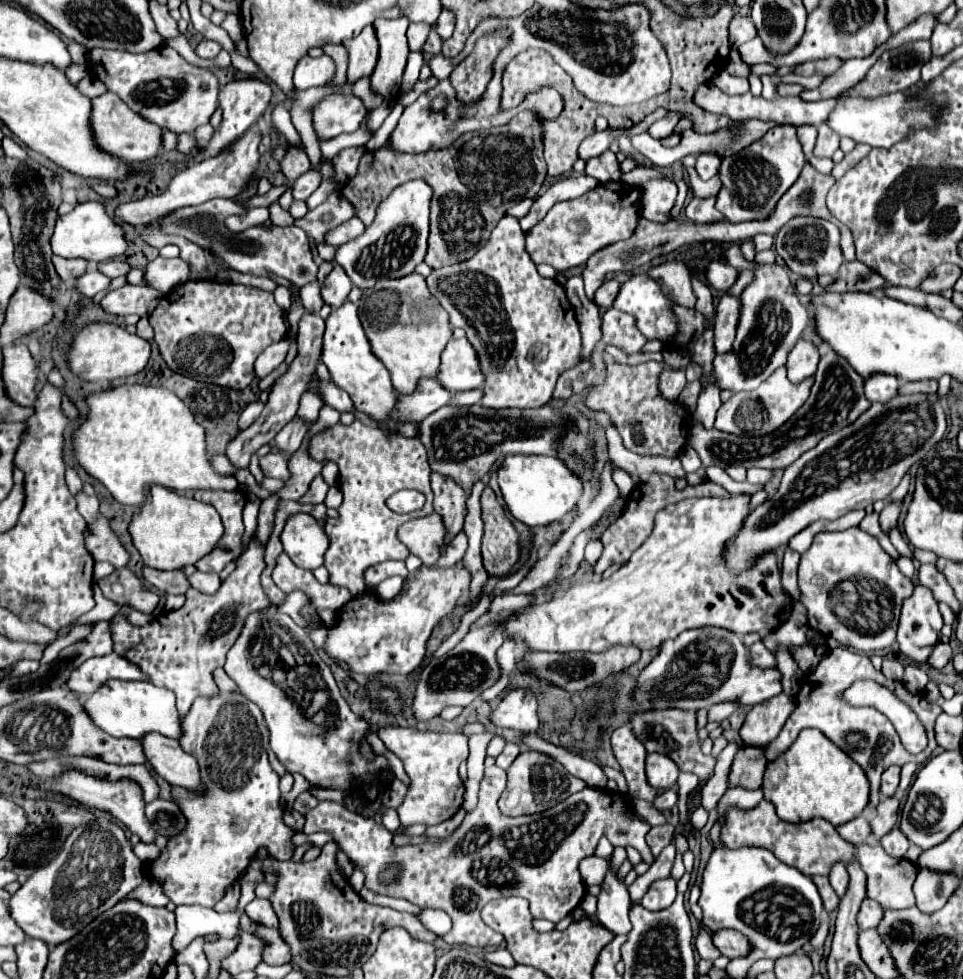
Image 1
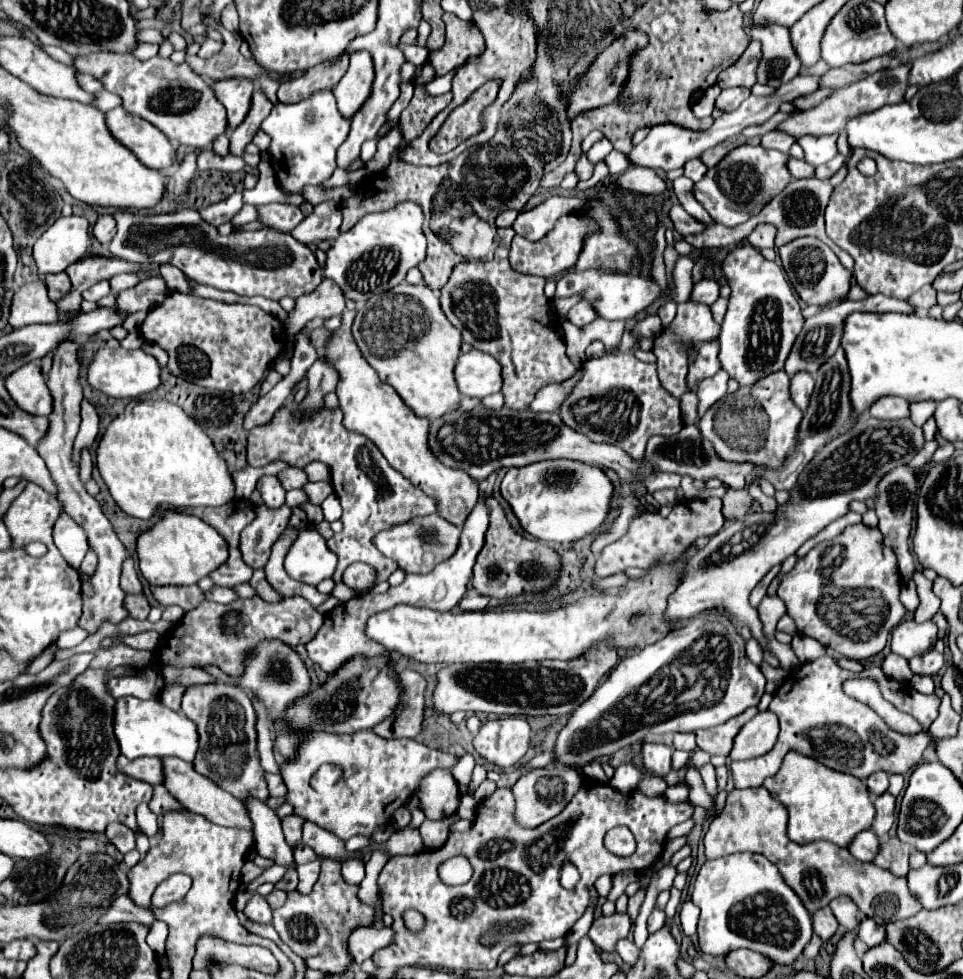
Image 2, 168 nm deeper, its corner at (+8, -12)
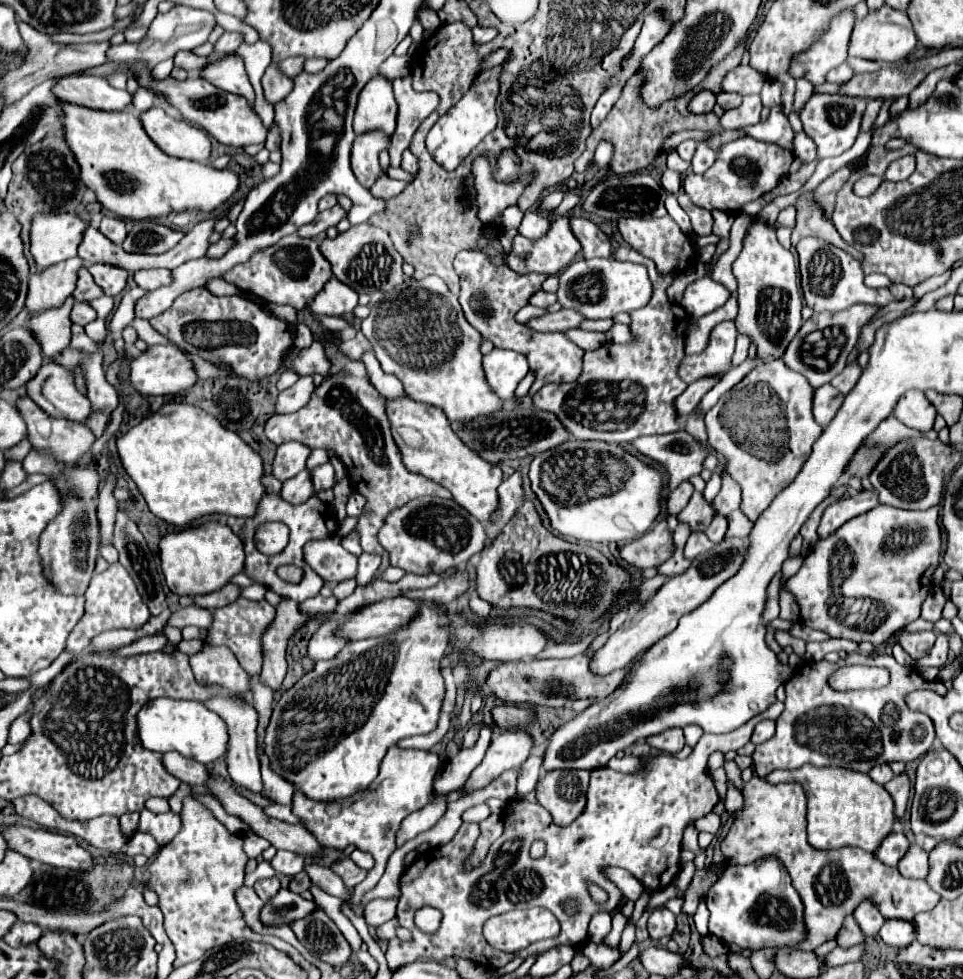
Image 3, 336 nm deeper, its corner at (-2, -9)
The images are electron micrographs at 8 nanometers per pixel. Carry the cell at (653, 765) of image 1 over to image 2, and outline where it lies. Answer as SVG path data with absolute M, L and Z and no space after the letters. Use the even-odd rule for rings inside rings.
M644 742L642 744L644 766L656 774L668 774L672 770L672 748L660 742Z

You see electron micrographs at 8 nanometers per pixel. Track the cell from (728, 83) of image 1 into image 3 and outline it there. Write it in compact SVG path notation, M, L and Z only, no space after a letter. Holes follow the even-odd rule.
M718 93L716 95L716 103L722 107L722 109L732 109L732 107L738 107L742 103L742 95L740 93Z

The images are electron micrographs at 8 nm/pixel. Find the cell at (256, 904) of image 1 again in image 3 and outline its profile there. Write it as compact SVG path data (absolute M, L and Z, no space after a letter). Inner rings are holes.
M272 877L272 879L262 879L254 885L256 889L256 895L262 899L262 901L268 901L268 897L274 897L276 891L280 889L280 881L278 877Z

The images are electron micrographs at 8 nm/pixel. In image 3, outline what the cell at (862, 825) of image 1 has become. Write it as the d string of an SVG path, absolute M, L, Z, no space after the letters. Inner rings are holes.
M888 833L888 837L880 843L880 849L874 853L878 861L882 861L884 865L890 865L890 867L896 867L896 863L900 861L900 857L908 851L908 839L904 833Z

